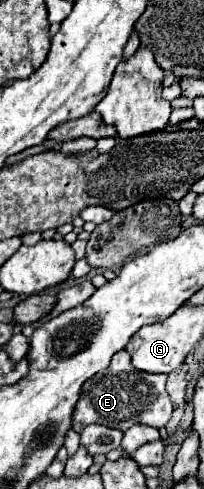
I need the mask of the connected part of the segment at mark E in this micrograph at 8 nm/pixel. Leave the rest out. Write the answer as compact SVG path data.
M120 350L112 356L110 366L104 372L98 372L90 380L86 380L80 400L76 404L72 428L82 432L88 424L102 424L116 430L128 430L134 424L146 424L154 428L162 428L172 418L172 402L166 392L166 374L150 374L140 372L132 366L128 350Z

